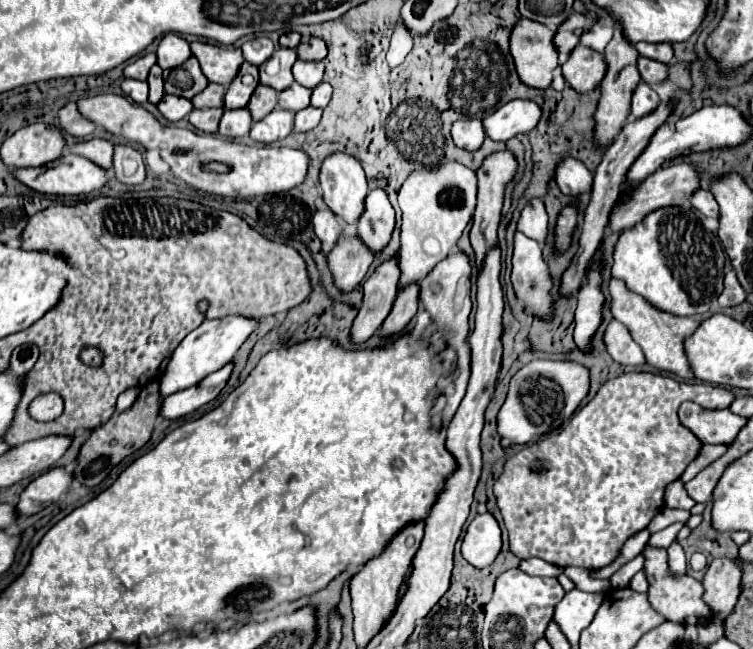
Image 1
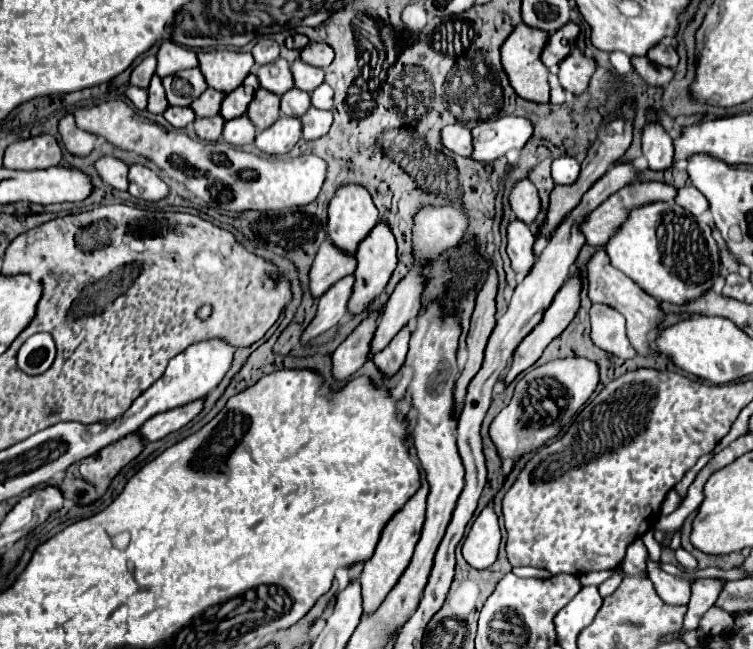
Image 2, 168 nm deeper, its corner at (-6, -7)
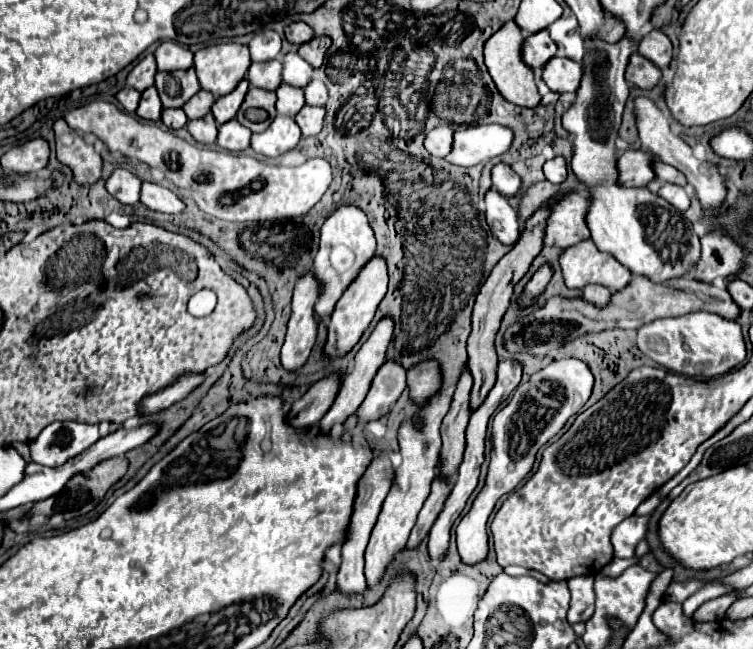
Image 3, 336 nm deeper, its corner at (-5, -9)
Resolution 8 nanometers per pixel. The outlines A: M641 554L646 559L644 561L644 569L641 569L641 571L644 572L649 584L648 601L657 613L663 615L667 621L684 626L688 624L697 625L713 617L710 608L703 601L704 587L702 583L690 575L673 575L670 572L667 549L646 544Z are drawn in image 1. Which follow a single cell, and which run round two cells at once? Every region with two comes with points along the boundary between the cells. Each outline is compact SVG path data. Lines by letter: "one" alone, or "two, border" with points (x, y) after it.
A: one

